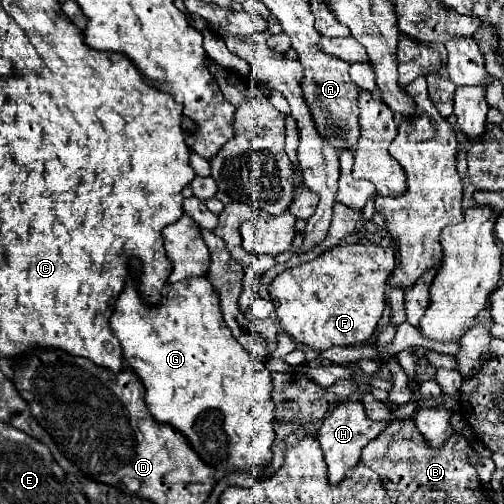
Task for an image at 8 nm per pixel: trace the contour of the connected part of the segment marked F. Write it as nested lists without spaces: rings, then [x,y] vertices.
[[[339,244],[315,260],[301,264],[299,268],[281,272],[269,286],[269,294],[277,304],[279,326],[295,340],[313,350],[325,350],[331,346],[361,346],[369,340],[377,328],[385,310],[385,286],[395,268],[393,248],[375,244]]]

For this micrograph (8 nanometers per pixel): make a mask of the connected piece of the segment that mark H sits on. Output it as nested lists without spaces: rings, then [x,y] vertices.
[[[343,402],[343,404],[335,406],[335,410],[321,424],[319,436],[317,436],[319,446],[325,454],[325,462],[329,466],[331,484],[339,484],[347,476],[347,470],[351,470],[351,466],[359,464],[363,446],[367,446],[379,432],[383,432],[387,428],[387,424],[389,422],[373,422],[371,418],[367,418],[367,414],[359,402]]]

